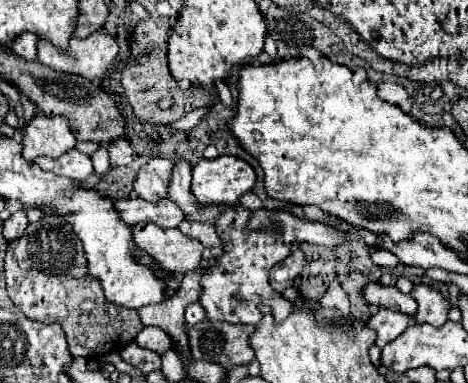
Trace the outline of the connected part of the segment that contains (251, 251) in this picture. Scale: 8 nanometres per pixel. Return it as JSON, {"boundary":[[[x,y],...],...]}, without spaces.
{"boundary":[[[243,205],[227,207],[215,223],[217,235],[221,235],[223,255],[207,269],[201,277],[201,307],[207,313],[209,321],[225,321],[225,323],[259,323],[261,311],[257,309],[259,303],[269,305],[273,309],[273,317],[283,321],[285,315],[293,311],[291,303],[285,301],[277,291],[269,285],[269,269],[283,261],[293,245],[287,245],[281,239],[281,231],[245,231],[245,223],[249,223],[251,211]]]}

